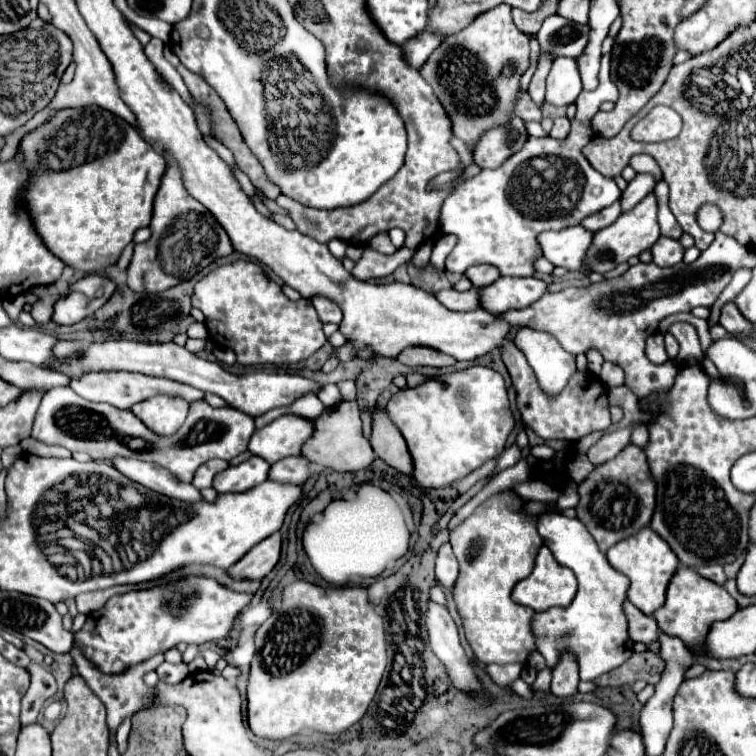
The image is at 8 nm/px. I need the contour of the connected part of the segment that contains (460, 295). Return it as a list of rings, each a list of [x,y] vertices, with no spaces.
[[[454,288],[448,290],[438,290],[436,300],[446,306],[448,310],[456,310],[456,312],[466,312],[466,310],[476,310],[480,308],[480,300],[478,300],[478,288],[472,288],[468,292],[458,292]]]

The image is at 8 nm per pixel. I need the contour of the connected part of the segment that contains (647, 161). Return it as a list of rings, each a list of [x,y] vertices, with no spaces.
[[[634,156],[630,160],[630,166],[638,172],[638,174],[652,174],[656,176],[656,182],[662,180],[662,172],[660,172],[660,166],[656,164],[656,160],[652,156]]]

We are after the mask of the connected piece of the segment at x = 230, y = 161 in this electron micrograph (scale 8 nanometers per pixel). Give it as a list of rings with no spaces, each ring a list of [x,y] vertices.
[[[204,136],[204,141],[231,167],[237,167],[232,152],[221,142],[210,136]]]

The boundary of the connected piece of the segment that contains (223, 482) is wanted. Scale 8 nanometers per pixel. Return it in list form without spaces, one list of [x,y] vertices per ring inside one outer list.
[[[248,458],[246,462],[238,466],[228,466],[224,472],[220,472],[214,478],[214,490],[216,492],[244,492],[252,486],[262,484],[268,478],[270,464],[262,458]]]

